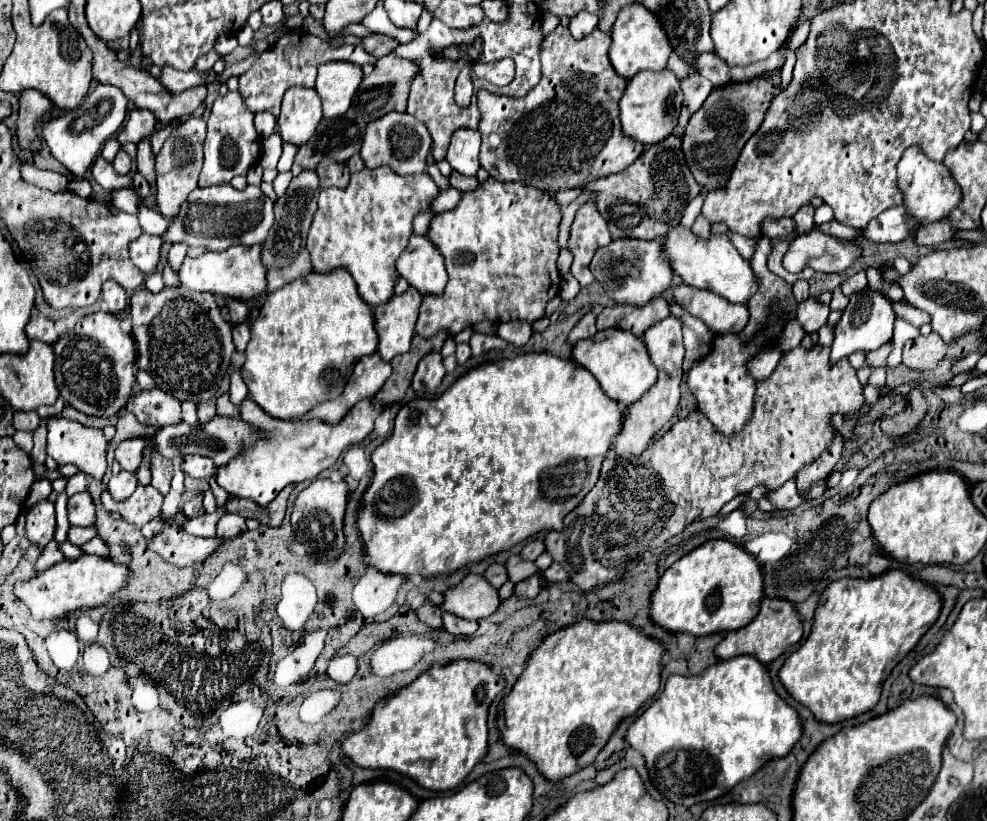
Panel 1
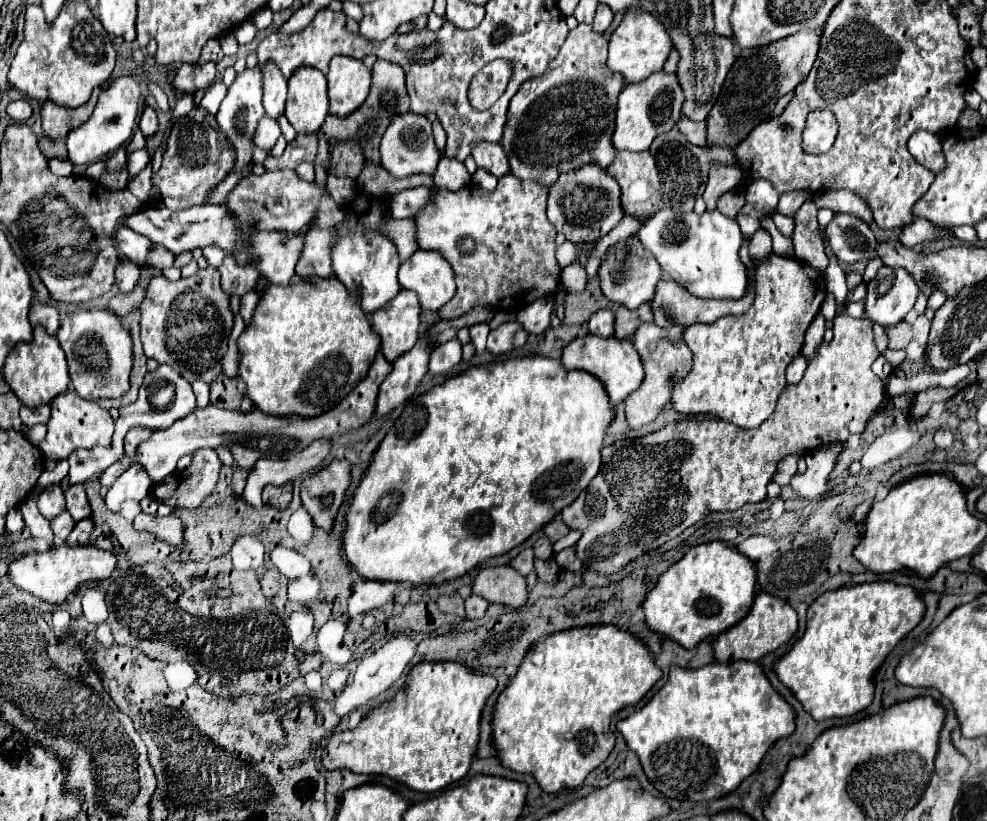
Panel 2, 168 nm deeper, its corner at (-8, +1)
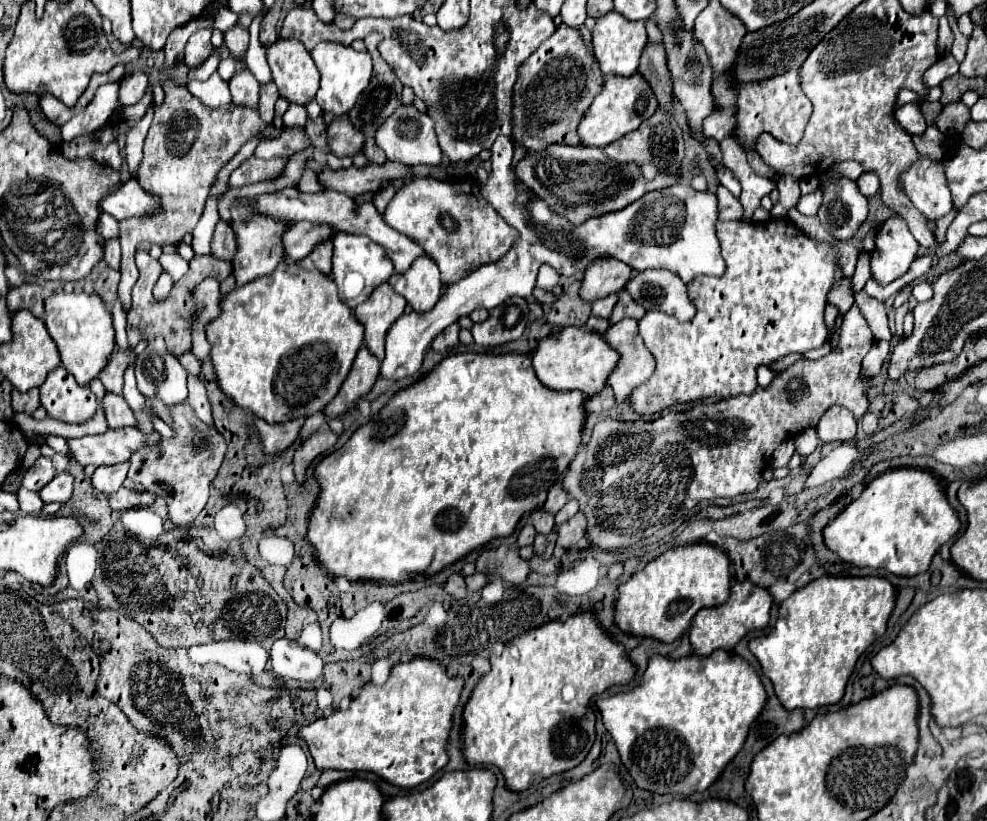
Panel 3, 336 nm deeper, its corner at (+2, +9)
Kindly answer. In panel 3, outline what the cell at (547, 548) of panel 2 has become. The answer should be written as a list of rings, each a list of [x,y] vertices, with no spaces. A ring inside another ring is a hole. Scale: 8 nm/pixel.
[[[542,508],[534,510],[530,514],[530,520],[532,520],[532,524],[534,524],[534,528],[536,528],[538,534],[548,534],[554,528],[554,516],[546,514],[546,510],[542,510]]]

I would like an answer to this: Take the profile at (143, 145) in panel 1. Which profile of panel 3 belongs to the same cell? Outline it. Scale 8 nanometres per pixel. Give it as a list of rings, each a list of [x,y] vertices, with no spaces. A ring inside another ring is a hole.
[[[136,68],[132,72],[128,72],[122,80],[120,80],[120,90],[118,90],[118,100],[120,104],[136,104],[148,86],[148,76],[142,68]]]

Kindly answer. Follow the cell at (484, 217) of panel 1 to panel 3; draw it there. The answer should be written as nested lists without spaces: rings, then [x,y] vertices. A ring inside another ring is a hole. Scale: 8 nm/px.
[[[416,178],[396,190],[386,206],[384,220],[394,230],[420,242],[440,266],[444,286],[450,286],[486,262],[500,260],[512,246],[518,232],[478,196],[478,184],[468,180]]]

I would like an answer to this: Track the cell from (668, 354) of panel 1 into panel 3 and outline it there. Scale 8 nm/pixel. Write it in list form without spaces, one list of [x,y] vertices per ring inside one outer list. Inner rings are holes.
[[[624,318],[618,324],[612,324],[604,332],[606,342],[618,350],[620,360],[614,372],[610,372],[608,384],[614,388],[616,400],[628,400],[630,392],[648,380],[648,376],[654,372],[654,358],[646,350],[638,326],[632,318]]]

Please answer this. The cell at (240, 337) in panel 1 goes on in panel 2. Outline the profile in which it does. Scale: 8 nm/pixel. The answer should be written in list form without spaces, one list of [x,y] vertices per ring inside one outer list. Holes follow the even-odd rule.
[[[248,292],[242,296],[242,304],[240,304],[240,316],[244,318],[244,322],[248,324],[252,320],[252,314],[256,310],[258,304],[258,294],[256,292]]]

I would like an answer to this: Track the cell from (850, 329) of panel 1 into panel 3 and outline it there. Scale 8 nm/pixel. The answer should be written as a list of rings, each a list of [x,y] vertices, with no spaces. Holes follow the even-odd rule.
[[[892,214],[876,232],[876,250],[870,254],[872,276],[880,284],[900,278],[916,260],[918,248],[920,246],[910,234],[904,218],[900,214]]]

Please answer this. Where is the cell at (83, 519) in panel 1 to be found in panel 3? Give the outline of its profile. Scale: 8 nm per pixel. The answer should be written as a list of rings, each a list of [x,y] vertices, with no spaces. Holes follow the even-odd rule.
[[[60,472],[38,492],[38,496],[44,502],[60,502],[60,504],[64,504],[72,496],[72,484],[74,484],[74,478],[68,472]]]

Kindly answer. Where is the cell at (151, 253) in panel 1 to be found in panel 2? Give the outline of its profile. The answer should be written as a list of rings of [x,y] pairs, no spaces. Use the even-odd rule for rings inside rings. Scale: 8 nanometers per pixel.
[[[122,226],[116,232],[116,246],[120,248],[120,252],[134,264],[144,266],[148,252],[152,250],[152,242],[148,242],[148,238],[144,238],[142,234],[136,234],[134,230],[128,230],[126,226]]]

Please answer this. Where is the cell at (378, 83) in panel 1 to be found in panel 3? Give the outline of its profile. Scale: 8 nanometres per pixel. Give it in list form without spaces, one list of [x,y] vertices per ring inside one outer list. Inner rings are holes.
[[[370,34],[370,36],[364,38],[364,42],[366,42],[368,52],[372,54],[372,60],[374,60],[374,76],[372,76],[372,80],[370,80],[370,86],[360,94],[358,102],[356,102],[354,108],[350,110],[350,120],[352,120],[354,126],[356,126],[358,130],[362,130],[364,136],[366,136],[364,156],[368,158],[368,162],[382,164],[382,162],[386,162],[386,154],[382,154],[382,150],[378,150],[378,146],[376,146],[376,142],[374,142],[374,134],[376,134],[378,126],[380,126],[398,106],[402,106],[402,98],[400,98],[400,96],[402,96],[402,84],[398,82],[396,74],[390,70],[390,66],[384,62],[384,58],[380,56],[380,52],[378,52],[378,48],[376,48],[376,44],[380,42],[380,34]]]

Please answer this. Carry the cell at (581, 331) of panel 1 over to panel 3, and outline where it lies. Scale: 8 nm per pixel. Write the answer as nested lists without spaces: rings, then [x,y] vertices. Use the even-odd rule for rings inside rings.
[[[610,294],[610,298],[602,298],[602,300],[592,302],[592,314],[600,316],[600,318],[610,318],[616,300],[618,300],[618,294]]]

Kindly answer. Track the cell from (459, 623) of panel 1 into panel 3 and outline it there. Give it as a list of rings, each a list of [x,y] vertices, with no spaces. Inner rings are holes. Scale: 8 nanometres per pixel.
[[[474,572],[472,576],[466,576],[466,584],[468,584],[468,590],[470,590],[470,592],[480,590],[486,582],[488,582],[488,576],[482,574],[482,572]]]

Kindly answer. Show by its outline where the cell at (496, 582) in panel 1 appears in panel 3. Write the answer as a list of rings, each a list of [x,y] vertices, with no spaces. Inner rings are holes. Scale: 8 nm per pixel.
[[[530,522],[524,524],[524,528],[522,528],[520,534],[518,534],[518,548],[520,548],[520,546],[528,546],[528,544],[532,544],[532,542],[534,542],[534,536],[536,536],[534,526],[530,526]]]

